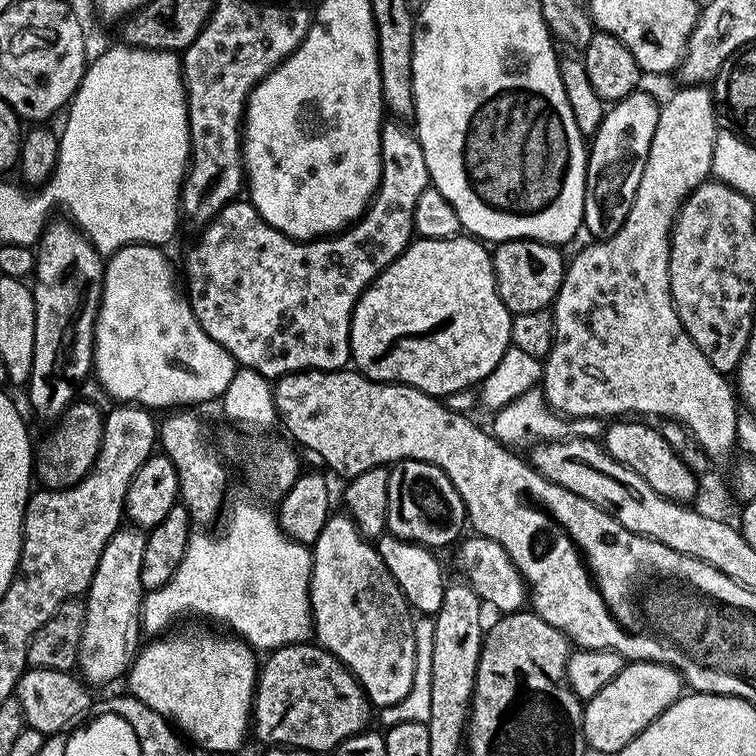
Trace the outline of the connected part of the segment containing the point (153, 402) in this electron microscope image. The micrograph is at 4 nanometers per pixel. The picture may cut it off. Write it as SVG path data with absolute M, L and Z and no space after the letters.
M127 244L107 257L92 345L95 379L116 402L139 404L149 410L172 410L177 406L200 406L196 404L204 404L207 400L219 401L230 386L238 365L225 348L218 346L218 342L202 330L185 293L176 289L176 276L164 251L154 244Z

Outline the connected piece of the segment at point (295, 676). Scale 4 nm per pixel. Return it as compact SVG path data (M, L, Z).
M315 642L286 644L271 653L268 661L263 661L256 678L256 690L252 698L252 718L250 732L264 746L304 748L309 754L331 753L343 740L367 729L370 705L363 688L352 677L339 658Z

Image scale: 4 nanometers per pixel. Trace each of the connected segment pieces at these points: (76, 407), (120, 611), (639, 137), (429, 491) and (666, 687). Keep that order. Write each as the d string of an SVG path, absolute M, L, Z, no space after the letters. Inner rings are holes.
M77 399L69 404L63 416L59 417L55 425L57 428L41 444L39 441L34 452L34 476L39 483L40 480L44 483L41 485L45 489L55 490L74 486L94 466L104 433L105 413L99 412L100 410L89 401Z
M122 526L110 538L110 542L106 542L106 550L102 550L102 558L98 558L98 570L94 570L94 578L90 582L86 599L83 601L84 605L84 629L82 630L82 642L80 643L80 659L78 661L78 672L81 677L89 685L92 684L108 684L111 680L116 680L125 675L126 669L131 665L138 647L141 645L142 640L138 636L142 634L142 625L140 622L140 606L144 603L146 589L142 586L142 554L146 554L146 542L148 541L147 535L139 527L135 526Z
M635 90L628 96L615 101L605 111L601 124L591 137L588 148L588 169L584 187L584 222L589 237L607 238L613 236L622 226L634 194L638 194L638 182L650 154L650 142L658 126L660 104L648 92Z
M421 460L399 461L390 472L390 496L394 502L388 506L387 531L392 535L410 543L423 544L431 550L439 550L438 548L444 548L447 544L455 545L461 539L460 531L466 528L464 500L458 494L454 482L450 482L450 478L438 466Z
M653 660L625 663L619 674L584 704L585 745L591 751L593 748L596 752L619 754L681 695L682 677L669 664L656 664Z

